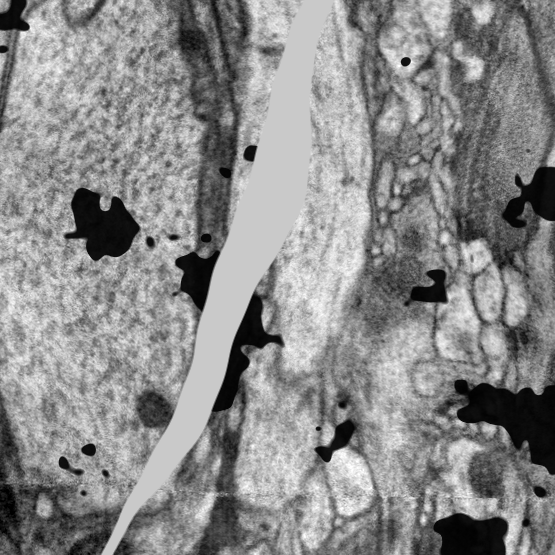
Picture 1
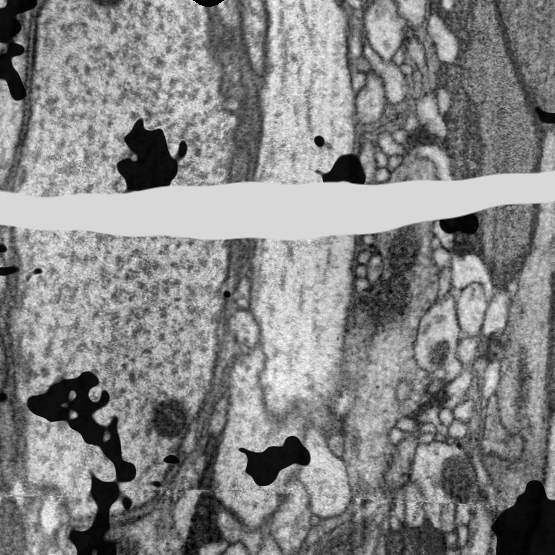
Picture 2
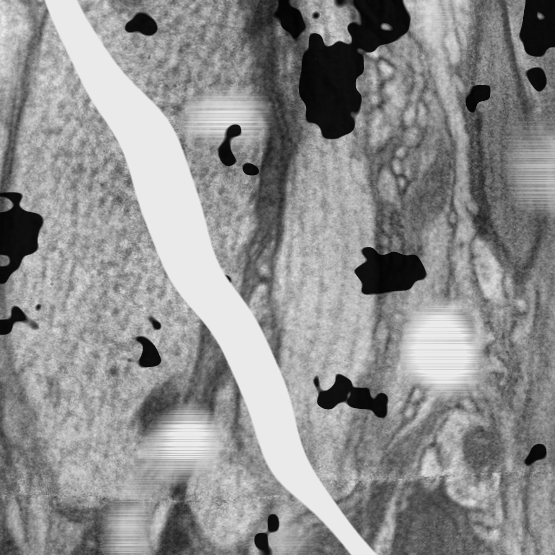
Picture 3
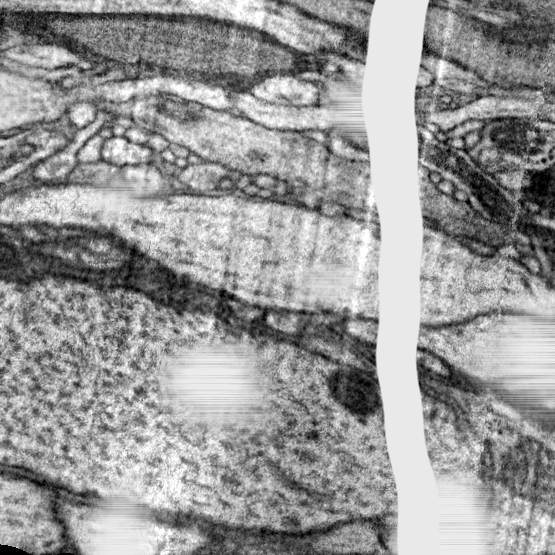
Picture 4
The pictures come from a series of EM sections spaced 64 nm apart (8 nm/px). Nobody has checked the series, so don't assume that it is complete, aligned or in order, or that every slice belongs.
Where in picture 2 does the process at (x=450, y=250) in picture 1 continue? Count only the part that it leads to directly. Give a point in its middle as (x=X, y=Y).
(x=445, y=275)

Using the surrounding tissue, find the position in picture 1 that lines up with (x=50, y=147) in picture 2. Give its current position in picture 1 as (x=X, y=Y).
(x=18, y=156)

